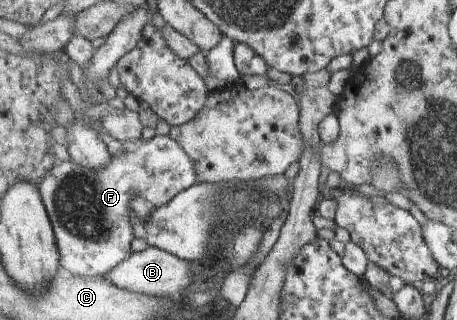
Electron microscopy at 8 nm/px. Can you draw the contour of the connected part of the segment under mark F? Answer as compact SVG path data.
M170 135L123 144L125 150L101 170L83 168L72 159L57 161L41 183L41 198L54 226L61 264L74 275L107 275L134 253L131 244L136 236L131 202L135 196L142 197L148 205L159 207L198 183L195 162Z

